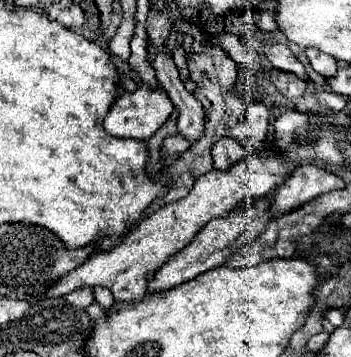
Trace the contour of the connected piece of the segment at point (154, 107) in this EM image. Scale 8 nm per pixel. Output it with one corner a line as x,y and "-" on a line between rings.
140,86
136,92
124,92
116,102
112,104
110,112
104,118
104,130
114,138
134,138
134,140
148,140
170,116
174,110
174,104
170,102
168,94
158,88
150,90
148,86

